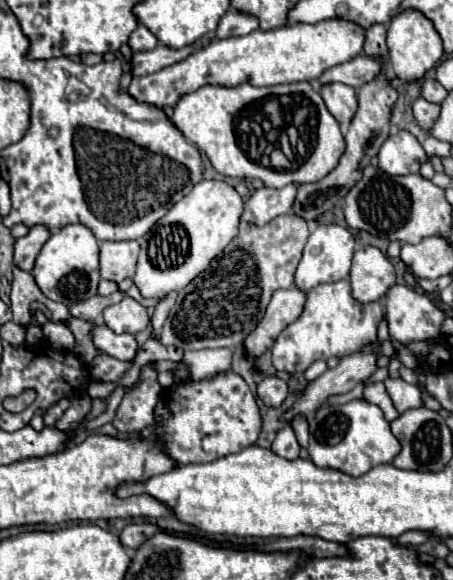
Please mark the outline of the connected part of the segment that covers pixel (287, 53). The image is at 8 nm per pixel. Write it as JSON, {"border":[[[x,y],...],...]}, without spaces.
{"border":[[[339,18],[317,22],[317,24],[289,24],[275,30],[253,30],[247,36],[211,40],[207,46],[195,50],[185,60],[175,62],[159,72],[133,76],[129,94],[137,102],[145,102],[159,110],[167,106],[175,108],[177,102],[197,92],[201,86],[223,86],[235,88],[239,84],[251,86],[273,86],[285,82],[311,82],[323,74],[323,70],[343,64],[363,48],[365,30],[353,22],[343,22]]]}

